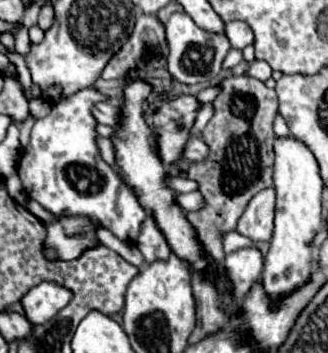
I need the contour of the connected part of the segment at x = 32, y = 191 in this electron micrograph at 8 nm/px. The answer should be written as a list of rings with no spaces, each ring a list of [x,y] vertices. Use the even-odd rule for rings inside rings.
[[[79,90],[71,98],[63,98],[53,104],[51,112],[37,120],[31,130],[31,140],[19,160],[19,178],[31,200],[39,202],[53,214],[83,214],[103,222],[121,242],[135,244],[141,232],[141,224],[147,214],[139,206],[131,190],[121,182],[119,174],[101,160],[95,138],[95,118],[91,116],[93,104],[105,100],[97,90]]]

